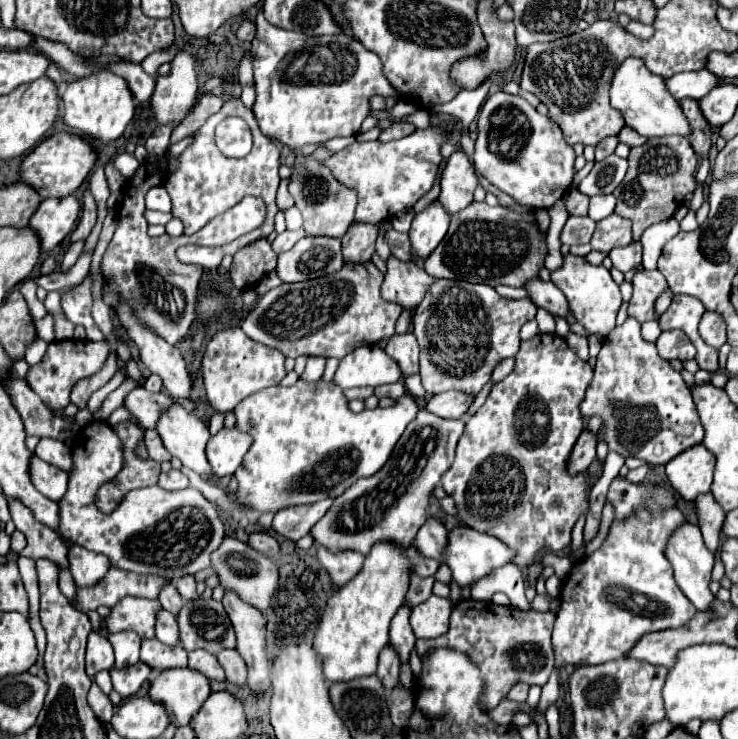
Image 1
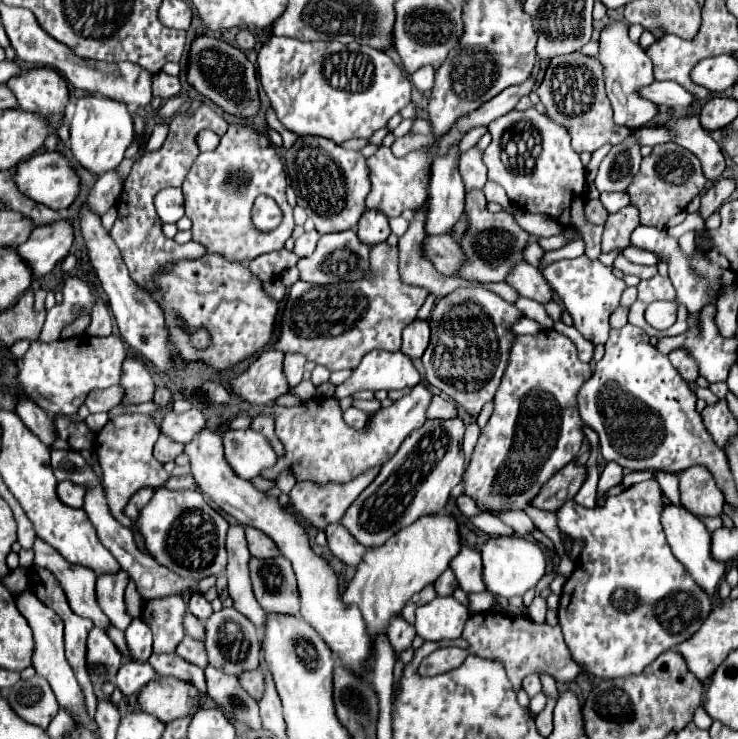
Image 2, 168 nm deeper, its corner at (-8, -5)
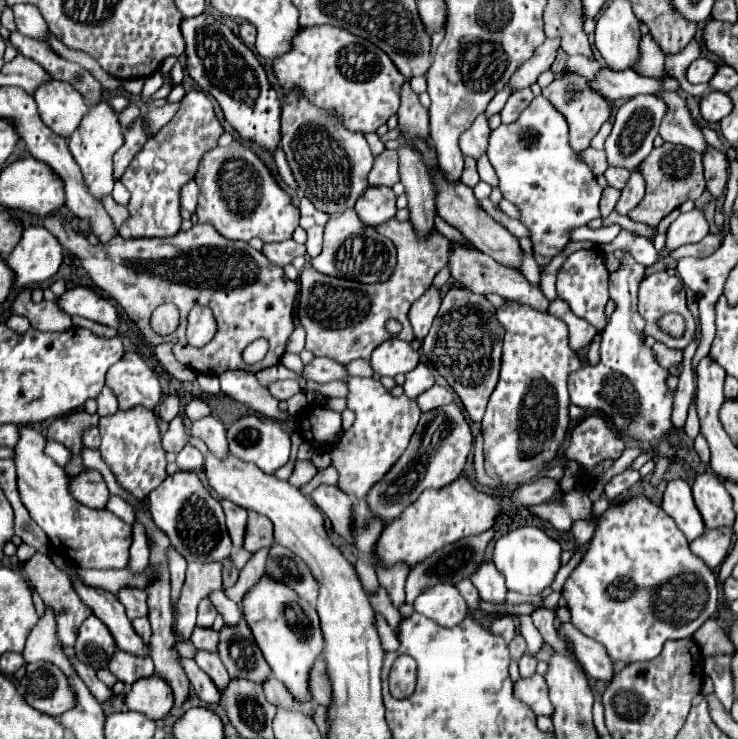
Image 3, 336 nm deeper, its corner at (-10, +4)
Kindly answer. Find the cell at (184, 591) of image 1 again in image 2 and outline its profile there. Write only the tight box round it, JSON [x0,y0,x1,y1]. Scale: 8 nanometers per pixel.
[188,594,212,620]

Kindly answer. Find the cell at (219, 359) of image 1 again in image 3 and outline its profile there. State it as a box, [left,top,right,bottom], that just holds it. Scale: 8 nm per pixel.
[268,379,300,401]

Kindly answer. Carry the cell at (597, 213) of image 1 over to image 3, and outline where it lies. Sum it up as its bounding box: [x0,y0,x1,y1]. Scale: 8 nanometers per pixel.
[604,167,630,191]

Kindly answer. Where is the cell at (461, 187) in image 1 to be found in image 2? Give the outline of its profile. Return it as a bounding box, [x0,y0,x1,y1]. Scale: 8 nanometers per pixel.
[460,146,486,190]

